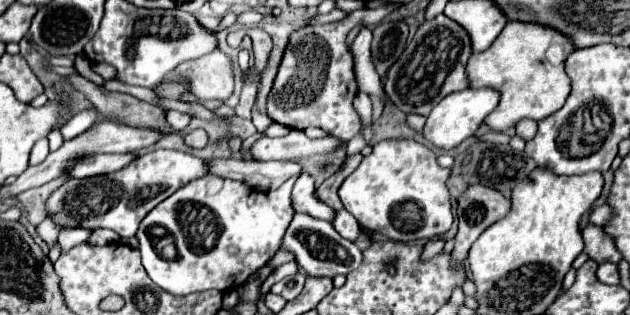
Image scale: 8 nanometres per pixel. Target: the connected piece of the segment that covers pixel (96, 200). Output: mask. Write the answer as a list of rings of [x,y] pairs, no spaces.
[[[153,150],[149,154],[139,156],[135,162],[131,162],[131,166],[125,166],[123,170],[105,176],[69,178],[47,198],[45,210],[59,230],[109,228],[121,238],[129,238],[137,232],[147,212],[151,212],[159,202],[169,198],[189,180],[195,180],[205,174],[207,168],[201,158],[177,150]]]

